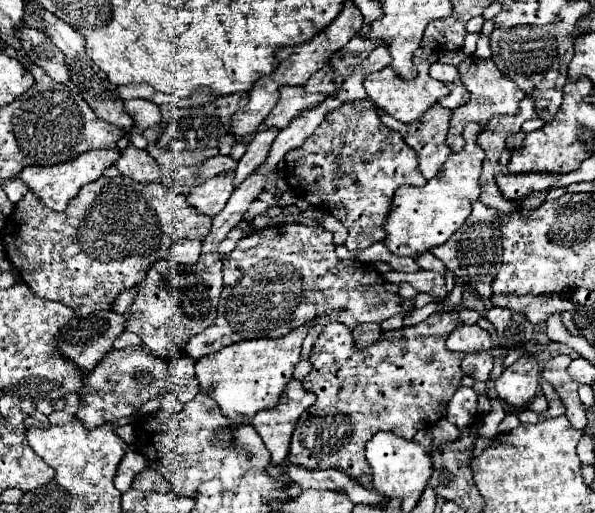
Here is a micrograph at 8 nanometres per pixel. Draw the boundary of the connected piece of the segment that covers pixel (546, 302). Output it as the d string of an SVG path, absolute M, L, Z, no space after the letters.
M492 296L492 304L524 314L528 322L546 322L552 312L574 311L576 304L560 296Z

